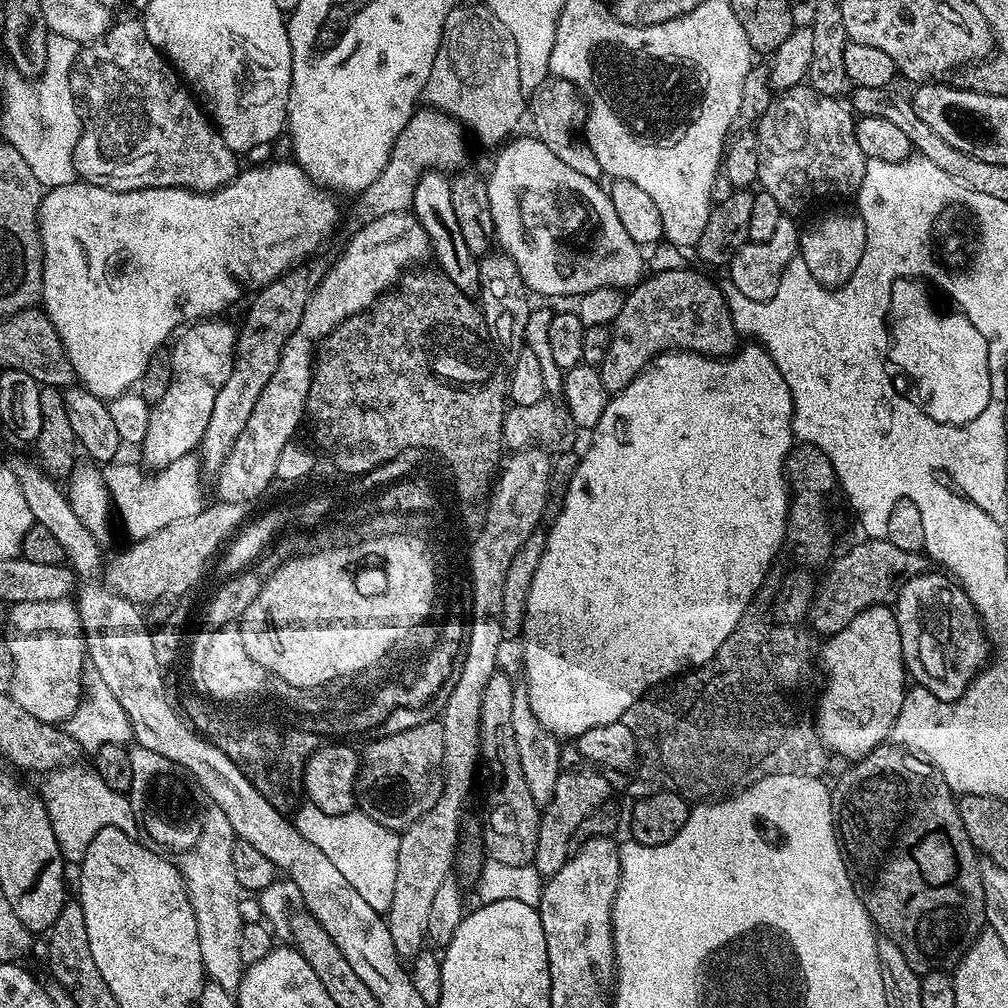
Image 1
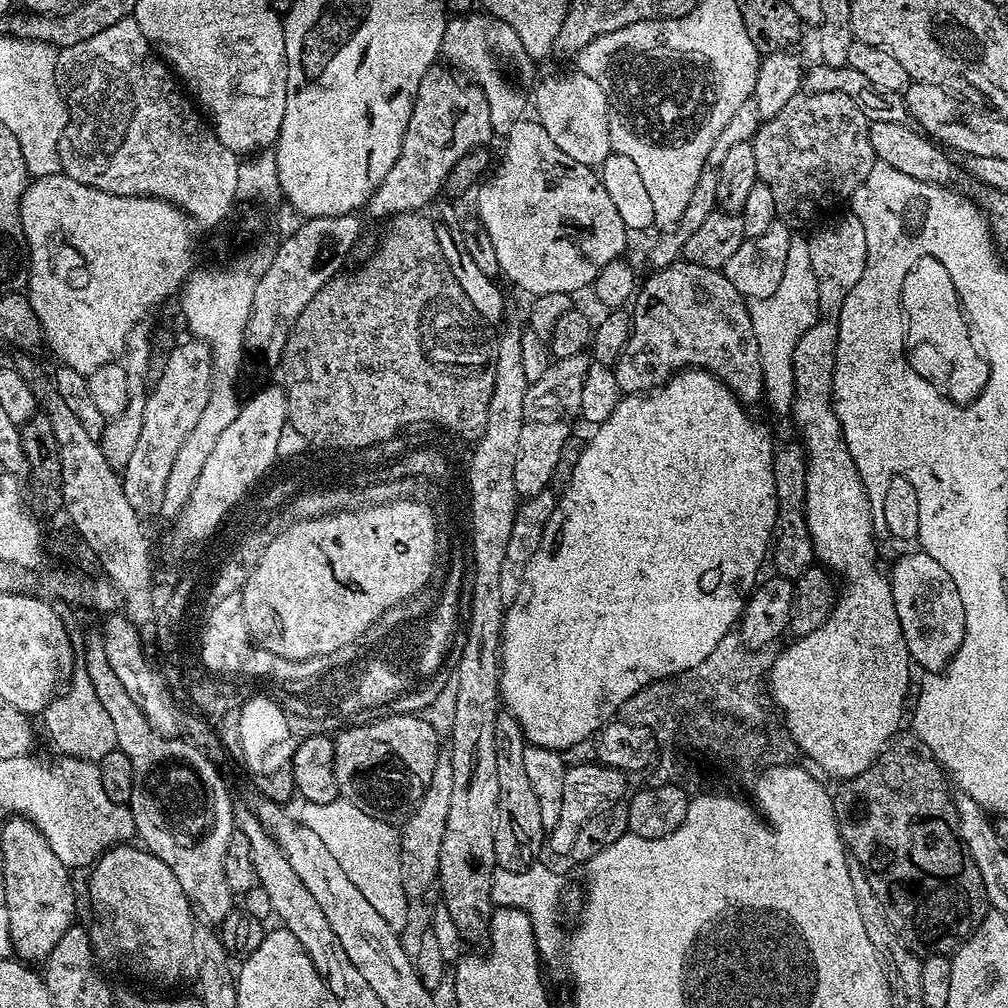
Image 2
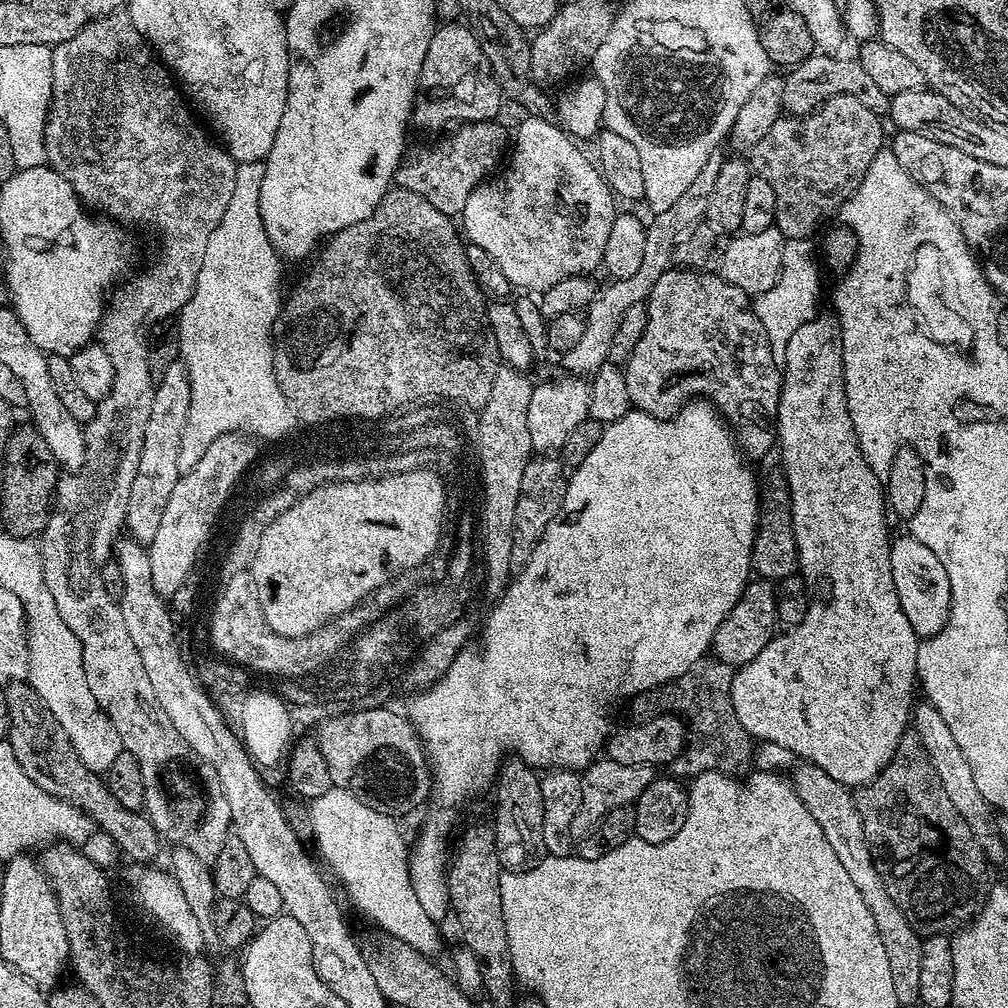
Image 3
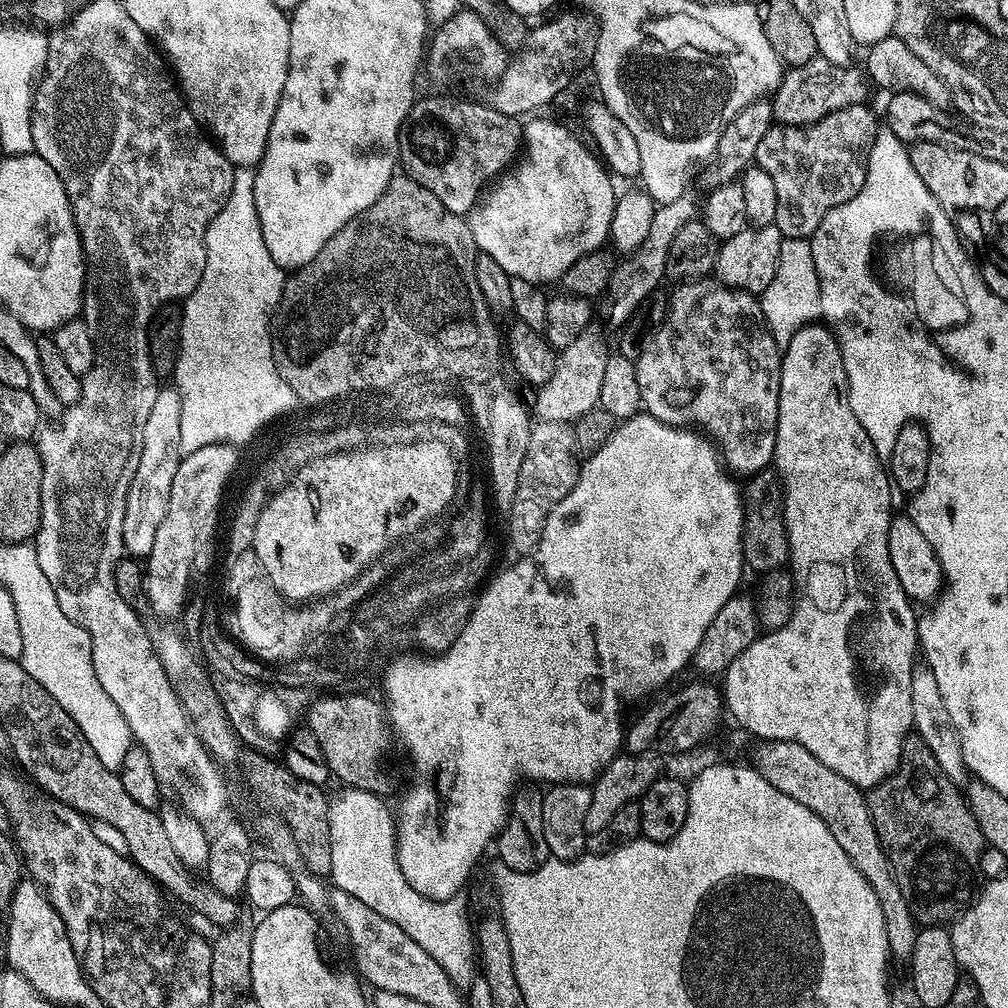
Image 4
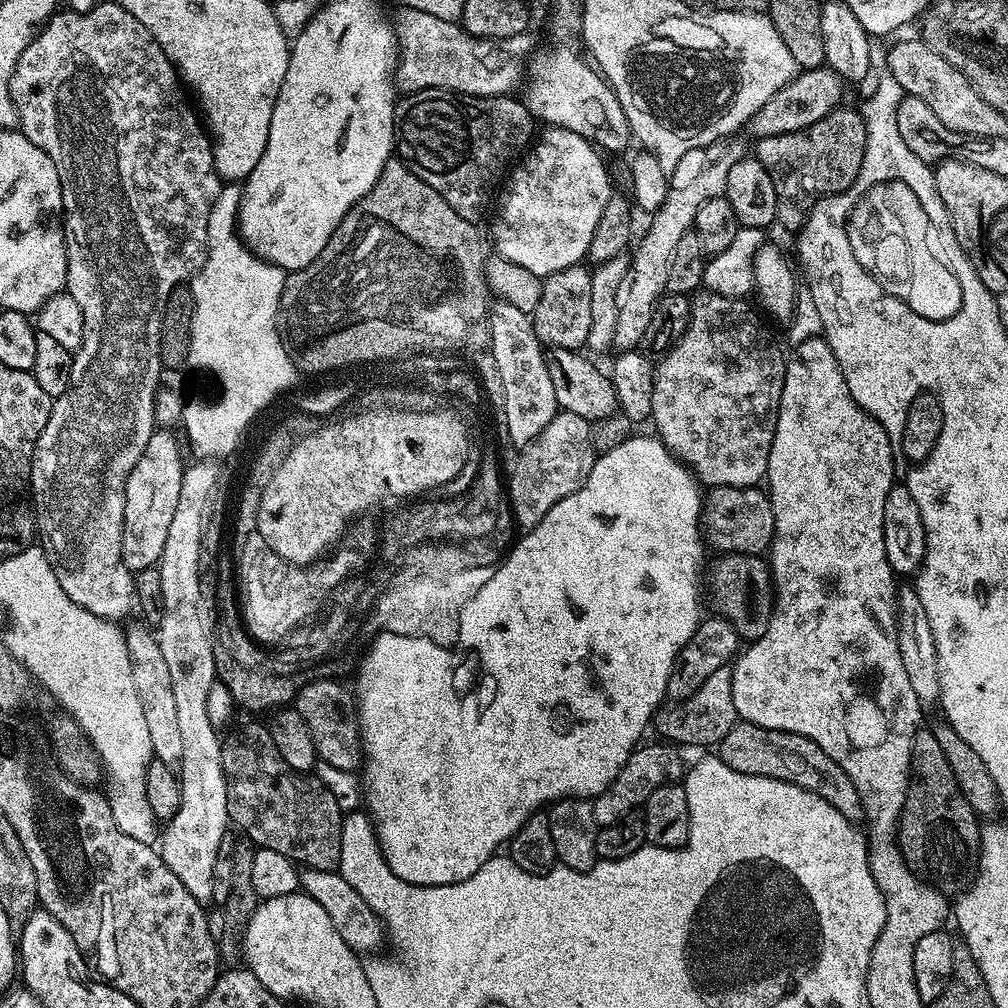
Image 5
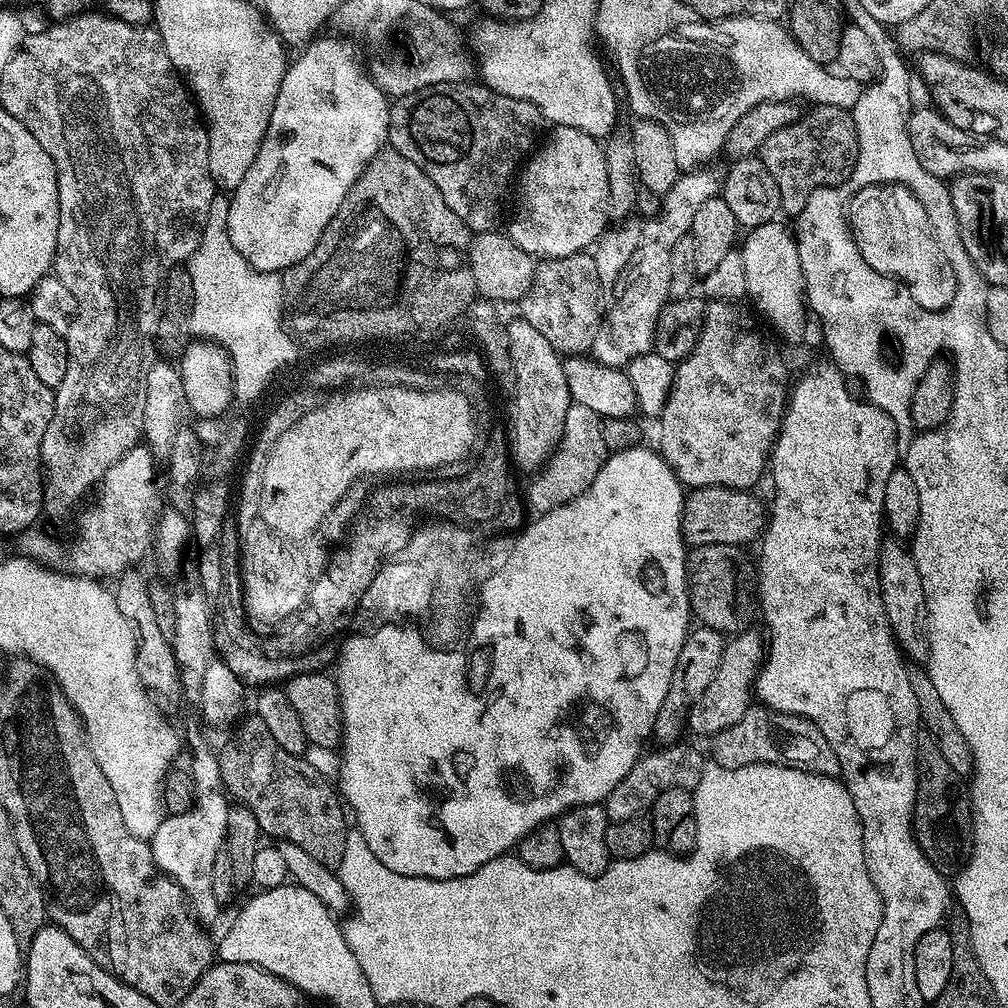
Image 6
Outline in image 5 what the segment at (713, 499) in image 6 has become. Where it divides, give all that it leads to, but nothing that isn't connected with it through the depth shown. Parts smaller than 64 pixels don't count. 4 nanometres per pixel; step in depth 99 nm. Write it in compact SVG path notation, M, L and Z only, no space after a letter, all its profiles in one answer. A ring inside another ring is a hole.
M713 487L706 496L702 516L706 521L706 536L721 553L736 553L763 557L772 547L774 538L774 510L772 498L763 487Z

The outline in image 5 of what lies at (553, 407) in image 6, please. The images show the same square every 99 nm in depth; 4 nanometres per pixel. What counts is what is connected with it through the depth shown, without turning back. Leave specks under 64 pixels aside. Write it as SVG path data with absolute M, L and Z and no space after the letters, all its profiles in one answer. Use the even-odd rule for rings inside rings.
M501 298L493 299L488 313L488 342L503 387L503 431L516 446L526 445L542 434L558 411L554 382L550 382L550 370L546 370L545 351L536 336L533 317L518 310L518 306L513 306L511 302Z

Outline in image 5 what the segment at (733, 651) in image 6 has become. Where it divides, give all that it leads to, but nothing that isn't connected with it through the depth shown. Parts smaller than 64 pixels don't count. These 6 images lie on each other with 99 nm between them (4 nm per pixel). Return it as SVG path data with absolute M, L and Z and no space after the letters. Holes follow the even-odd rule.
M725 666L714 670L694 694L687 696L683 702L672 709L668 706L661 707L654 720L654 728L657 728L663 739L671 741L673 745L678 744L712 744L719 745L720 739L724 737L734 725L738 723L738 717L733 706L734 690L732 689L732 670Z

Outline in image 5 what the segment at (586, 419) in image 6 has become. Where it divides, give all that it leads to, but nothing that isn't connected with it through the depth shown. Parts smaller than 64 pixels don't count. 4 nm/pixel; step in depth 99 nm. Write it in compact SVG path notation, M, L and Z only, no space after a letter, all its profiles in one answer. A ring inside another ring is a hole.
M560 410L538 438L521 447L521 453L512 464L512 477L507 477L506 480L506 500L512 503L512 516L520 530L538 526L552 506L584 487L598 455L591 440L590 425L591 421L582 418L581 415Z

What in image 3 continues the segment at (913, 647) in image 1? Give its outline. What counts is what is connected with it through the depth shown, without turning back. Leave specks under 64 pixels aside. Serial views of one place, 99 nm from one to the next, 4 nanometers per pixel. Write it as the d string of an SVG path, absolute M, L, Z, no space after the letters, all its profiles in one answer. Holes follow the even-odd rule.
M910 534L897 540L895 537L890 544L890 574L894 574L894 590L898 590L902 614L906 614L910 626L914 626L917 637L927 638L942 631L952 606L952 587L950 578L946 578L946 566L938 562L938 554Z

